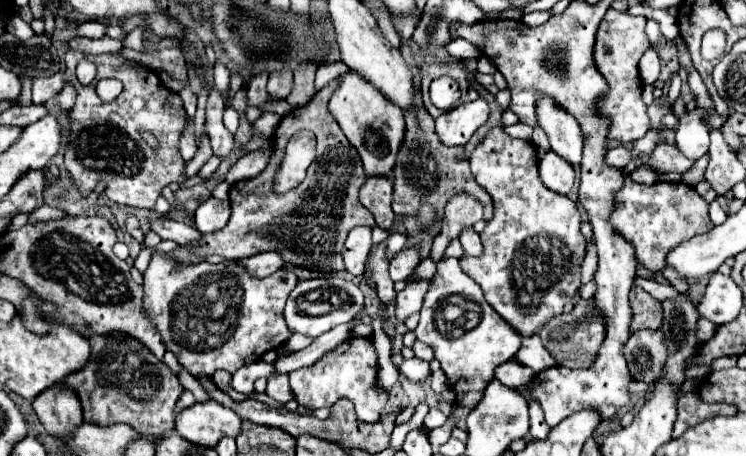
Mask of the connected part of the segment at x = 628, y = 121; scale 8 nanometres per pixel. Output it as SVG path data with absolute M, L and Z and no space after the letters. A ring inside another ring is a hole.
M610 8L596 32L594 62L608 84L608 92L602 94L602 98L598 98L598 110L604 118L610 120L608 140L618 142L622 146L628 146L634 140L642 138L650 128L646 104L642 102L642 78L638 72L638 60L644 54L644 50L650 48L650 42L644 34L644 24L644 16L630 16L626 12Z

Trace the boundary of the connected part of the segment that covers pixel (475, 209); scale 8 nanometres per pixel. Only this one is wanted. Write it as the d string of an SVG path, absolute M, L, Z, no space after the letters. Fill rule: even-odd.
M454 194L444 208L442 230L434 238L434 244L432 244L434 262L438 262L442 258L448 242L452 238L458 238L458 234L464 226L478 222L482 218L482 214L484 214L484 210L482 210L482 202L478 202L478 198L474 198L470 194Z

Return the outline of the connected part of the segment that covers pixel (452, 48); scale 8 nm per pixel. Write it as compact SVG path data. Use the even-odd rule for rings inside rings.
M456 38L446 46L448 54L456 56L456 58L478 58L480 50L476 46L470 46L470 42L464 42L464 38Z

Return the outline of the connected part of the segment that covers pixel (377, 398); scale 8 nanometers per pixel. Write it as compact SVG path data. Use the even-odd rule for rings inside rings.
M348 338L334 350L326 352L312 366L298 368L288 374L294 400L308 408L330 408L338 398L350 398L356 404L356 416L360 422L374 424L382 416L382 408L388 402L388 392L378 390L378 352L372 338Z

